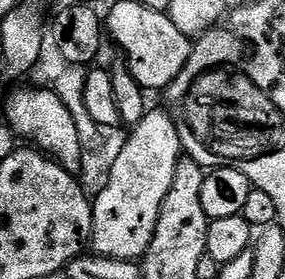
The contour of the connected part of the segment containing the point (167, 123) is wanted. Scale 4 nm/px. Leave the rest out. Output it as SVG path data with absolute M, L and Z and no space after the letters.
M166 109L147 110L146 116L134 127L129 128L128 134L130 136L127 137L126 144L119 149L118 156L115 157L114 164L106 175L106 184L103 185L102 192L98 196L95 194L92 199L94 205L92 251L95 255L103 255L109 259L138 261L145 255L156 233L156 221L160 217L164 197L168 197L168 189L172 189L176 165L178 160L183 158L184 148L177 127Z

